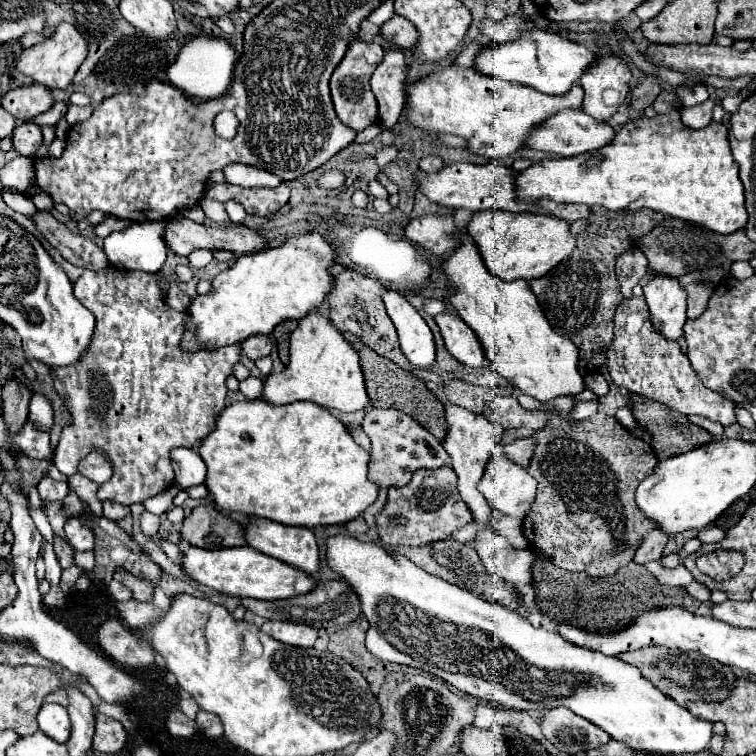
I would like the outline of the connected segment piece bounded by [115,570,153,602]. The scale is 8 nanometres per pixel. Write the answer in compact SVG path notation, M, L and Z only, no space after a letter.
M117 570L115 572L115 580L121 582L123 586L127 586L133 594L135 600L143 600L143 602L149 602L153 598L153 586L141 578L135 578L133 574L129 574L127 570Z

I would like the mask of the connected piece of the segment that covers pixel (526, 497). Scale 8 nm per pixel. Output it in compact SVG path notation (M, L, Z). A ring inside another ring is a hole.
M503 454L491 456L477 490L485 496L491 508L505 516L525 518L535 500L537 482L525 468L509 462Z

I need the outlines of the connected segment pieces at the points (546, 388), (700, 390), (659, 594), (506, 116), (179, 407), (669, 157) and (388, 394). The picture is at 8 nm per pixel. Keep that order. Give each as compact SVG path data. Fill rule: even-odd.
M457 234L457 240L461 246L443 266L447 278L455 286L455 294L449 296L449 302L465 324L475 330L491 366L511 386L539 402L549 402L557 396L575 398L583 392L585 382L577 370L577 346L551 328L535 294L529 290L529 284L525 280L505 282L489 274L473 240L461 234Z
M627 298L615 312L615 340L607 350L607 368L615 384L641 394L645 398L663 402L665 406L679 410L683 416L699 414L723 426L735 424L735 404L725 396L709 390L697 378L689 358L681 352L679 342L665 342L653 324L649 322L649 310L643 298Z
M537 558L533 566L533 590L535 590L535 604L553 622L569 624L585 632L599 632L599 634L623 630L633 622L633 618L653 608L681 606L687 608L689 612L695 612L701 606L701 602L689 596L685 588L659 584L645 566L637 566L635 562L629 562L613 576L593 578L581 572L561 570Z
M453 64L411 84L407 94L411 100L411 106L407 108L409 122L413 126L435 134L457 134L469 142L471 152L491 160L507 158L509 154L525 148L525 140L533 128L541 126L555 112L565 108L577 110L583 106L581 86L573 86L561 96L549 96L535 88L503 82L493 76L481 76L473 68L461 70Z
M85 270L75 282L75 296L87 310L93 312L97 328L89 354L85 354L77 366L53 368L55 388L73 414L73 424L65 426L61 432L53 464L63 474L75 474L79 460L93 448L107 452L113 462L113 476L109 482L99 486L99 500L113 500L123 506L131 506L163 492L173 484L175 474L170 464L171 448L193 448L213 430L217 414L225 408L225 380L233 374L233 366L241 360L241 342L217 350L203 348L197 352L185 352L181 348L181 338L187 324L187 312L171 310L165 300L161 300L159 278L155 274L105 274Z
M673 110L655 118L641 116L637 120L629 120L627 124L623 124L621 132L617 132L617 138L597 152L585 152L571 158L541 160L521 172L515 172L515 192L517 200L521 202L539 202L543 198L549 198L563 204L599 204L613 212L651 208L665 216L677 216L681 220L701 224L719 234L731 234L745 228L749 220L749 214L745 210L743 184L735 166L737 164L727 144L725 124L711 122L701 130L689 130L681 122L679 110Z
M353 338L353 346L355 346L355 350L357 350L359 358L361 358L361 368L363 368L363 374L365 374L365 386L367 386L367 394L369 394L373 406L403 410L405 414L413 416L425 430L429 430L439 442L443 442L445 434L447 434L445 406L435 398L433 392L427 390L425 382L419 380L417 376L409 374L407 370L399 368L397 364L389 362L387 358L381 358L379 354L375 354L373 350L369 350L357 338Z

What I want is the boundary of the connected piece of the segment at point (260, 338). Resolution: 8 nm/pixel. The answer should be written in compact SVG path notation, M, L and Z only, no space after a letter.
M257 334L257 336L247 338L243 342L243 354L249 356L251 360L259 360L263 356L269 356L269 352L271 352L271 340L269 340L269 336Z

